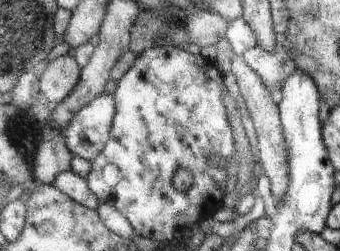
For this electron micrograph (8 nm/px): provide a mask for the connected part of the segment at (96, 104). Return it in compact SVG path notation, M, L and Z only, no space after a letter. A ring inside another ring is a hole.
M105 93L81 110L66 134L72 153L94 163L111 140L117 114L119 102L115 93Z

